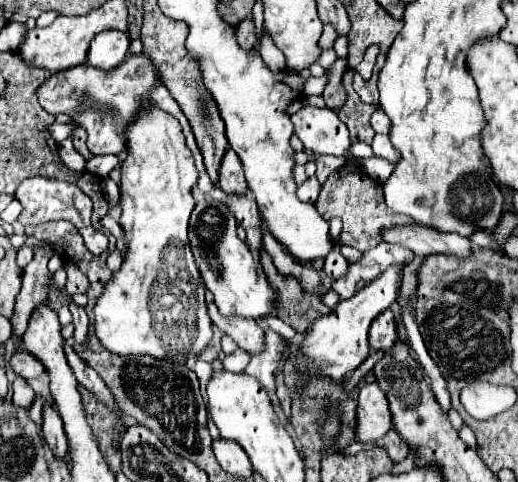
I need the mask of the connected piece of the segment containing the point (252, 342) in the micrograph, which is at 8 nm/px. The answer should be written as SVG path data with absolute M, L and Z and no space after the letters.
M208 302L208 316L214 326L218 326L224 334L228 334L242 350L250 354L258 354L262 350L264 330L250 318L224 318L214 302Z

